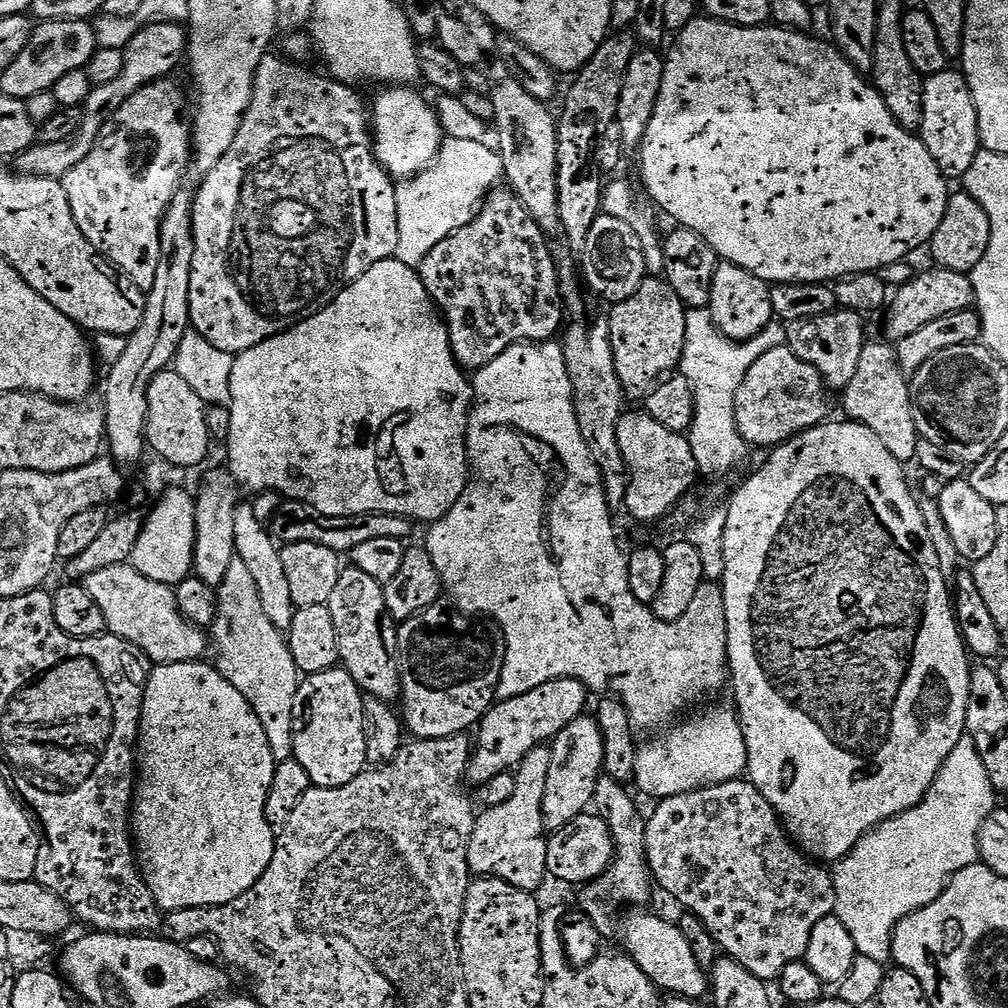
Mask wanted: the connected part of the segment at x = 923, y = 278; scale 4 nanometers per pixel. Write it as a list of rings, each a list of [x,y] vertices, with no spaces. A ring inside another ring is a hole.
[[[935,266],[929,268],[929,272],[921,271],[912,280],[895,289],[886,308],[889,341],[899,342],[902,338],[910,338],[910,334],[918,334],[918,330],[922,330],[922,326],[928,325],[929,322],[934,322],[937,318],[946,318],[946,314],[961,312],[975,305],[976,295],[969,273]]]

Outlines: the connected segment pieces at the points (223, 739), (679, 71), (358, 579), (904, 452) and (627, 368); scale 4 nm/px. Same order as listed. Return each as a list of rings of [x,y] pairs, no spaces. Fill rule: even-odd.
[[[211,663],[157,664],[148,673],[130,831],[140,872],[165,913],[225,904],[262,878],[276,849],[277,833],[266,822],[266,794],[277,763],[258,714]]]
[[[697,18],[691,20],[678,33],[675,40],[676,45],[673,46],[672,53],[667,53],[664,62],[662,90],[658,94],[658,102],[654,106],[654,118],[650,118],[650,126],[646,130],[644,139],[638,148],[638,151],[640,151],[640,174],[644,178],[648,194],[653,202],[670,219],[676,220],[672,222],[675,222],[679,227],[694,230],[694,234],[702,234],[702,238],[706,238],[706,242],[710,242],[710,246],[716,251],[716,255],[721,261],[733,264],[734,266],[742,266],[742,270],[750,270],[750,274],[768,281],[769,285],[772,286],[778,284],[828,284],[829,282],[842,280],[845,276],[857,276],[863,272],[877,273],[880,268],[890,266],[891,263],[907,261],[912,256],[910,254],[915,248],[920,248],[923,244],[925,247],[931,241],[932,236],[938,230],[938,226],[942,223],[942,214],[946,214],[946,206],[948,205],[948,197],[950,195],[949,181],[942,174],[938,162],[934,162],[930,150],[926,150],[926,146],[920,141],[919,135],[907,132],[896,121],[894,114],[890,114],[890,110],[886,110],[886,102],[882,102],[882,94],[878,94],[876,85],[865,79],[861,72],[841,54],[839,48],[831,43],[828,43],[828,45],[823,44],[820,40],[815,40],[812,34],[794,32],[791,28],[781,28],[779,26],[740,28],[737,24],[726,24],[724,21],[715,18]]]
[[[351,566],[345,567],[338,578],[338,586],[334,586],[334,594],[330,594],[327,602],[330,614],[334,618],[334,626],[338,630],[338,646],[340,647],[340,664],[354,678],[360,691],[376,696],[379,700],[395,701],[401,695],[400,683],[400,647],[398,646],[397,621],[392,619],[386,606],[384,585],[380,584],[370,574]]]
[[[865,343],[862,358],[858,358],[858,370],[850,378],[850,386],[843,389],[844,412],[849,421],[866,426],[890,450],[895,460],[916,460],[920,433],[916,430],[912,413],[910,380],[900,368],[896,348],[891,343]]]
[[[646,278],[642,286],[630,298],[619,301],[612,312],[612,318],[607,319],[607,326],[612,335],[612,349],[618,370],[618,378],[624,387],[625,397],[643,401],[652,392],[661,378],[675,373],[680,366],[680,359],[684,353],[686,342],[686,306],[674,294],[668,281],[663,278]]]

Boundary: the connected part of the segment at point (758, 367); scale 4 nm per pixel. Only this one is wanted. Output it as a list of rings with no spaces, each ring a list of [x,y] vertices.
[[[787,346],[770,350],[762,354],[762,358],[754,362],[754,366],[750,366],[736,395],[738,434],[744,439],[745,445],[757,444],[760,448],[771,450],[792,439],[793,436],[807,432],[809,428],[814,428],[817,424],[825,423],[828,395],[830,395],[828,385],[824,383],[822,374],[814,370],[814,366],[810,366],[810,362],[802,362],[802,358],[798,358],[798,354],[794,354]]]

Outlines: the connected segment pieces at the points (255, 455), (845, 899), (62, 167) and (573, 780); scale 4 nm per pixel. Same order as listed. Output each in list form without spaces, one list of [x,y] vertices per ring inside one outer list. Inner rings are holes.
[[[395,258],[370,266],[366,274],[346,286],[342,294],[338,294],[338,298],[334,298],[334,302],[330,302],[318,314],[250,350],[239,353],[234,362],[234,374],[230,374],[232,413],[228,416],[228,472],[233,481],[224,480],[220,484],[219,474],[212,472],[205,478],[200,496],[198,492],[194,575],[202,582],[218,586],[226,578],[226,570],[230,570],[230,566],[237,559],[234,522],[241,504],[236,484],[241,484],[248,492],[281,492],[281,497],[306,502],[327,516],[365,516],[371,512],[385,512],[391,516],[407,516],[413,522],[435,522],[442,519],[464,497],[470,479],[467,434],[474,397],[469,377],[464,376],[467,376],[465,369],[460,367],[452,350],[452,335],[448,332],[447,323],[426,290],[419,271]]]
[[[965,734],[950,750],[940,773],[934,778],[924,801],[894,818],[885,820],[877,828],[867,832],[863,838],[840,860],[835,861],[831,869],[836,895],[835,915],[850,930],[850,938],[854,938],[857,955],[850,974],[838,986],[839,999],[850,1002],[853,1006],[868,1004],[879,997],[886,971],[872,956],[891,957],[892,935],[896,933],[896,925],[901,924],[907,916],[920,908],[930,906],[944,893],[948,881],[966,866],[977,863],[980,855],[980,831],[988,815],[998,807],[998,793],[992,787],[990,774],[984,765],[978,746],[974,746],[972,737]]]
[[[158,19],[141,27],[134,38],[131,38],[128,47],[124,49],[122,74],[118,74],[114,82],[106,82],[106,86],[93,87],[88,99],[84,101],[82,105],[84,121],[82,126],[78,126],[78,134],[66,138],[66,142],[33,144],[31,148],[15,157],[15,171],[25,176],[41,176],[51,180],[63,178],[67,172],[74,170],[74,166],[78,166],[78,162],[82,162],[82,158],[86,158],[86,154],[90,154],[102,126],[106,126],[110,117],[130,98],[134,98],[134,94],[138,94],[142,86],[171,77],[172,71],[179,66],[180,60],[182,64],[187,51],[188,34],[183,23]]]
[[[592,714],[579,716],[566,730],[550,742],[552,765],[546,778],[546,798],[542,802],[544,827],[548,830],[565,828],[589,811],[594,790],[604,772],[604,734],[597,717]]]

